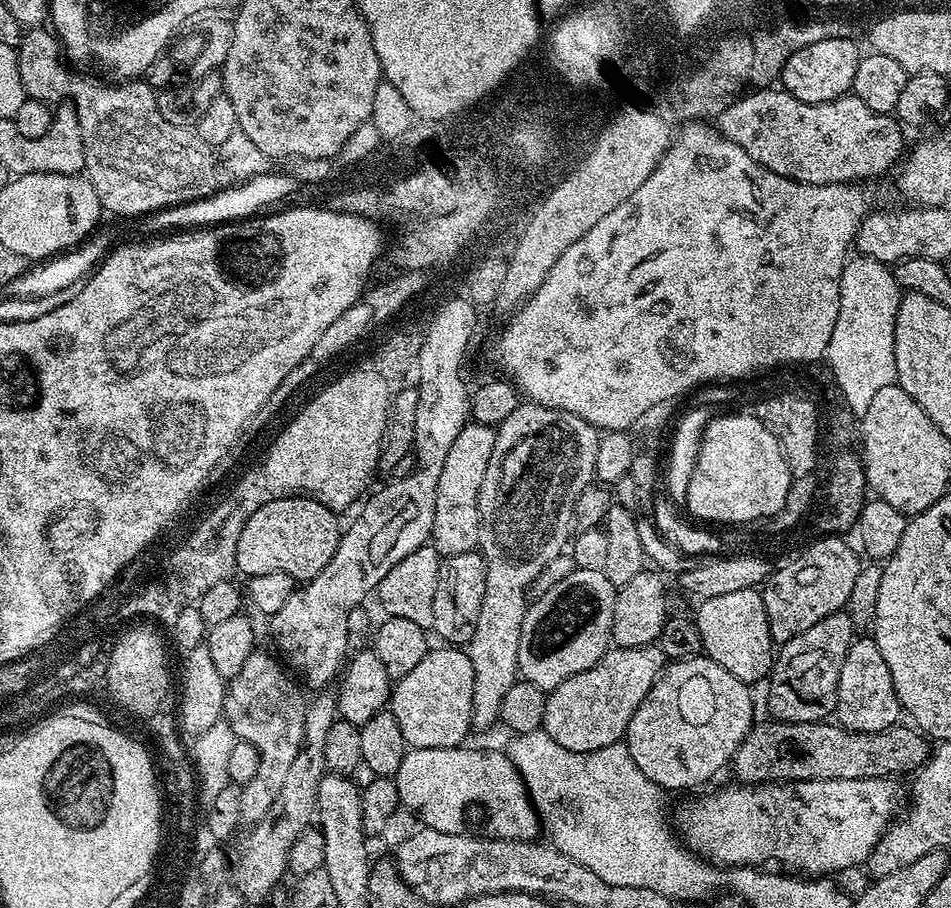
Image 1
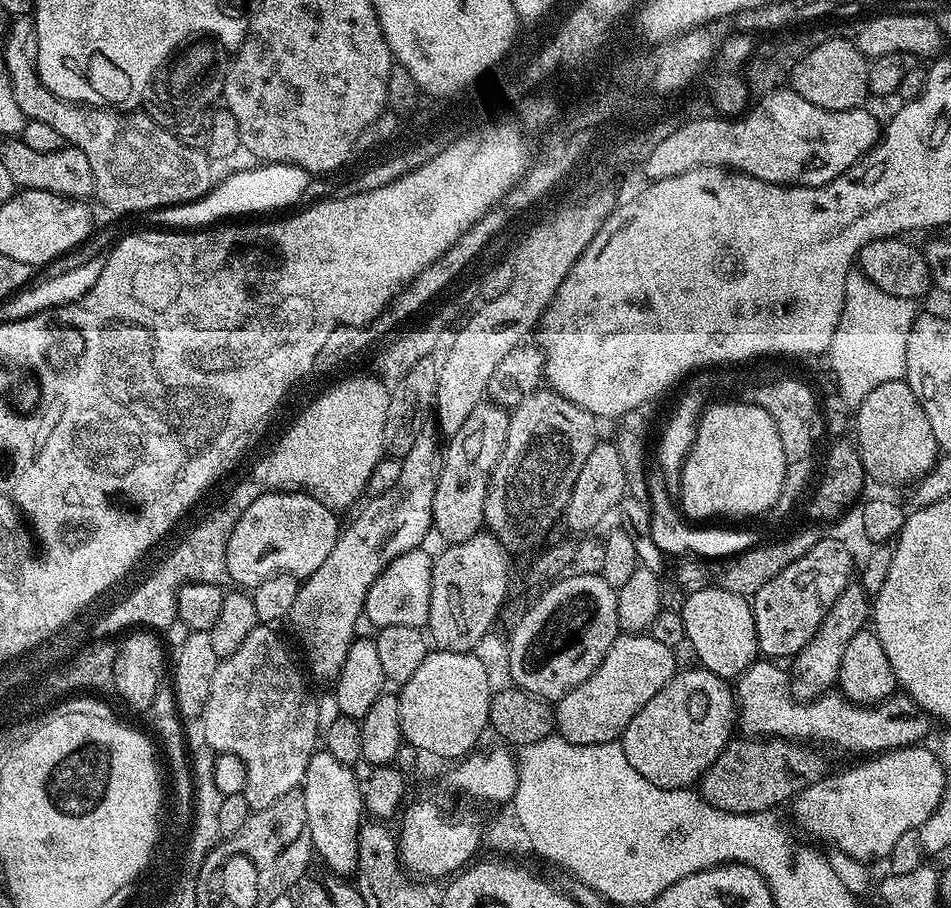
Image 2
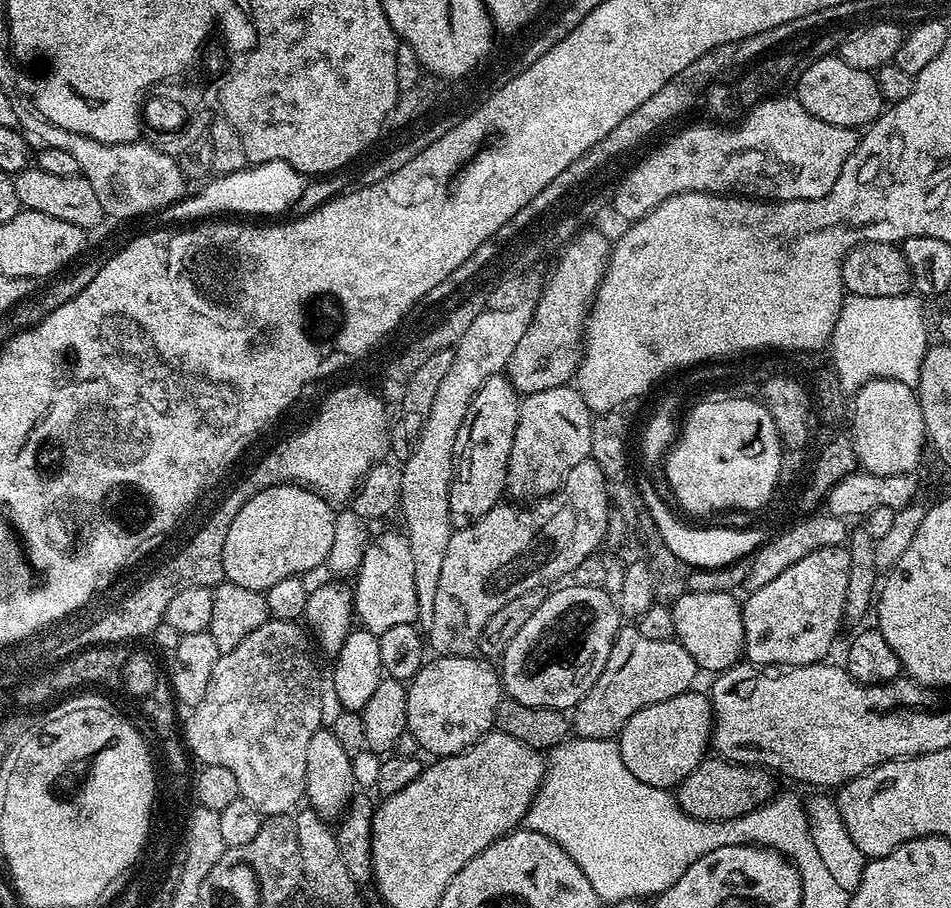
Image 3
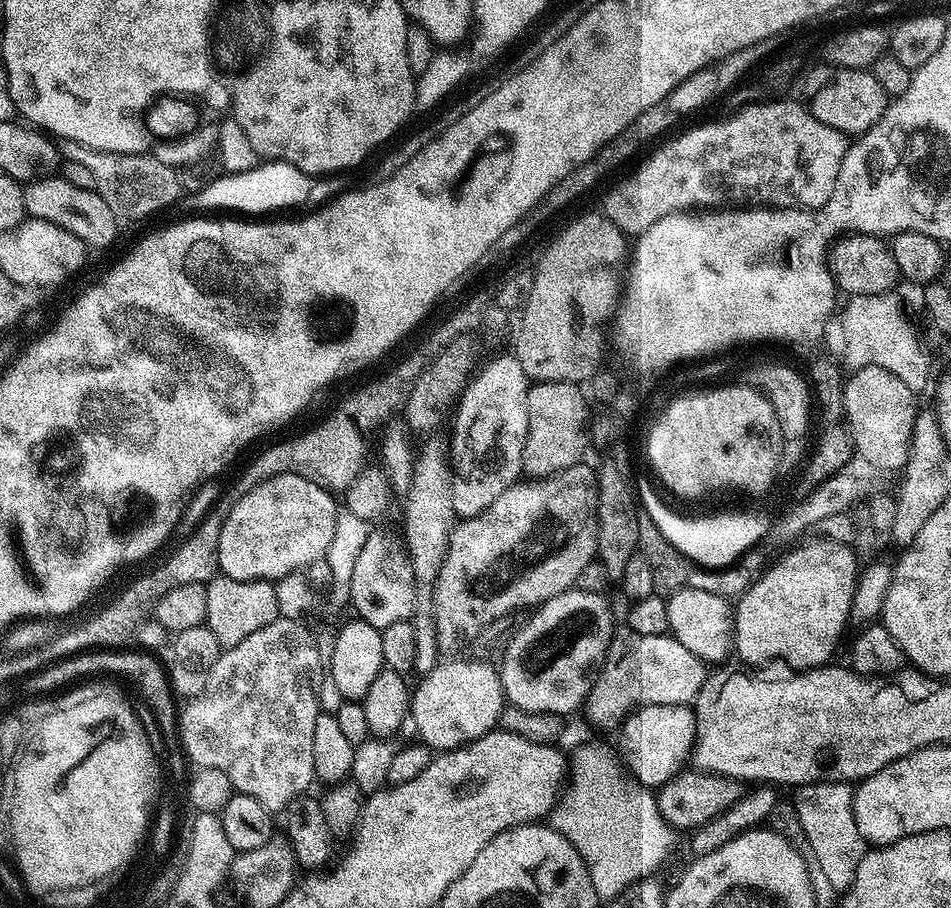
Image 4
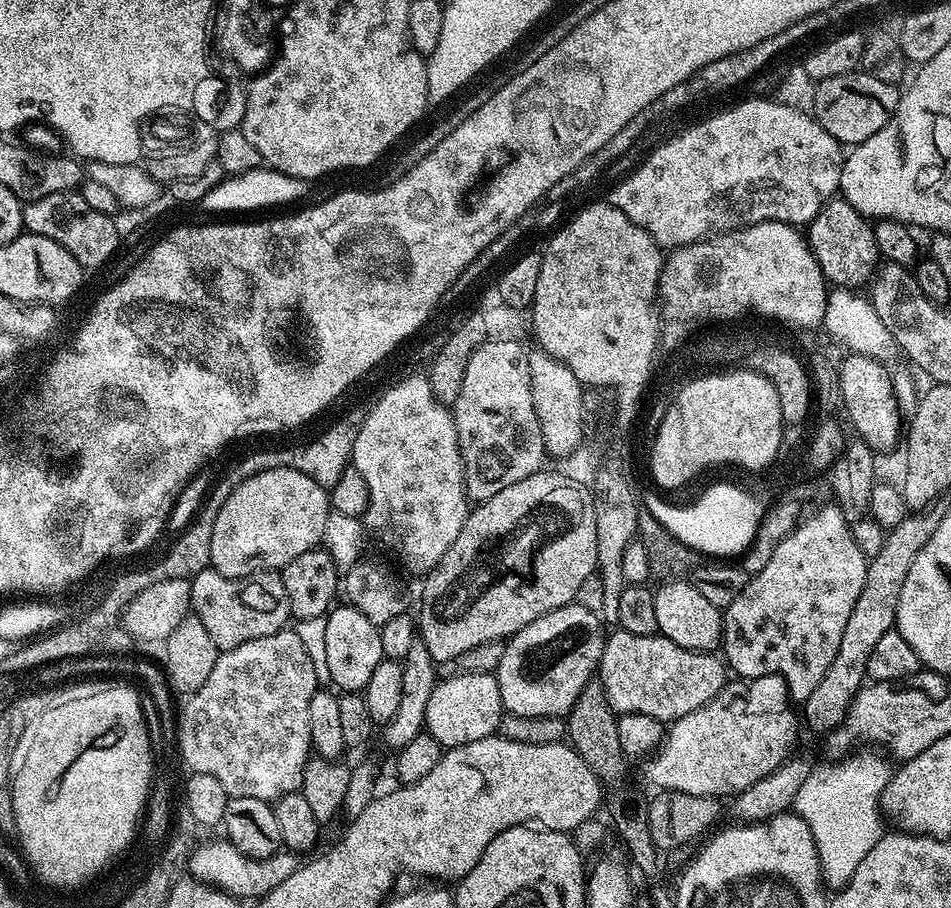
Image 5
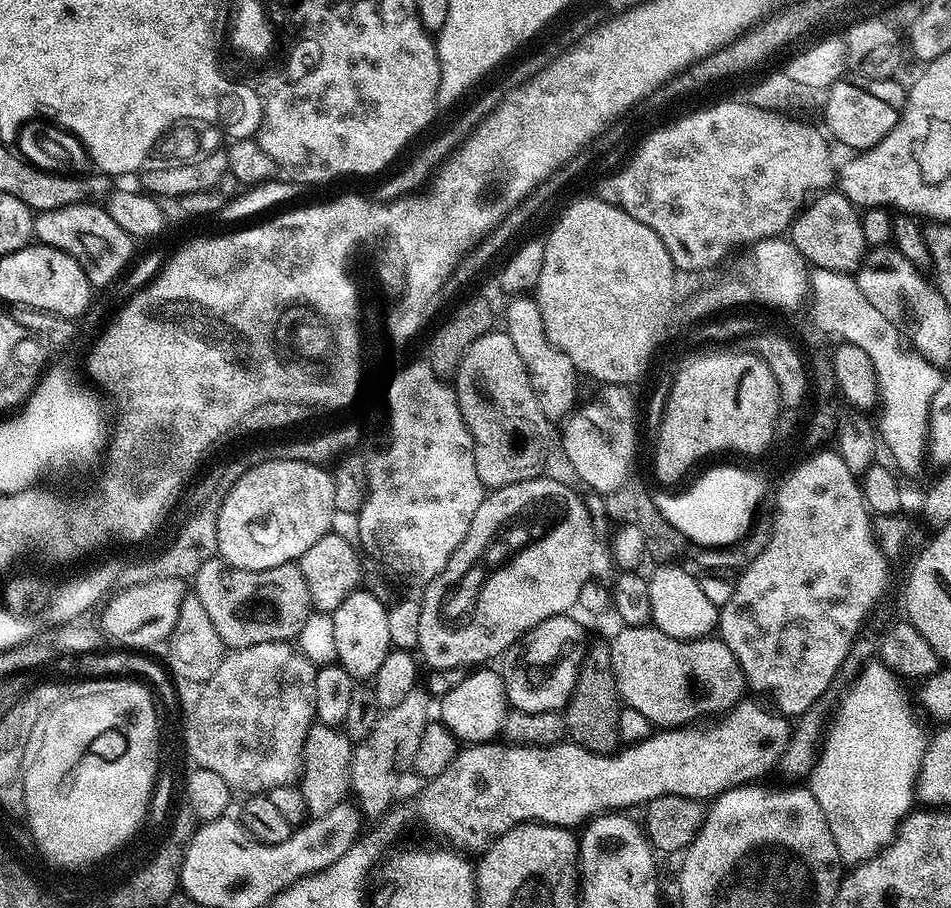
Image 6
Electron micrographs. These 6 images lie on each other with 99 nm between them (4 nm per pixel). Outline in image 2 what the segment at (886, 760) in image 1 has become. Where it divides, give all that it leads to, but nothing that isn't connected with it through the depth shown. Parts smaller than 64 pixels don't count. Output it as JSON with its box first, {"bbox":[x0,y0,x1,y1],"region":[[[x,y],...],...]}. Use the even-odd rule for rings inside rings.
{"bbox":[698,738,826,814],"region":[[[781,738],[733,739],[700,777],[698,791],[706,802],[710,802],[710,806],[714,806],[723,812],[733,812],[734,814],[771,812],[779,809],[781,807],[779,804],[786,803],[788,799],[789,803],[793,797],[809,788],[814,782],[824,779],[826,775],[824,760],[815,751],[819,752],[807,743]]]}

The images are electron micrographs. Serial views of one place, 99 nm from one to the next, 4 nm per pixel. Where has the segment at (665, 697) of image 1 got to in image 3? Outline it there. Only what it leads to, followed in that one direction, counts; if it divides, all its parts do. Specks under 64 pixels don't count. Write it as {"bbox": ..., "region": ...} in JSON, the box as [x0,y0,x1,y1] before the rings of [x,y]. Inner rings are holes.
{"bbox":[618,690,712,789],"region":[[[689,690],[678,694],[674,698],[666,698],[649,708],[638,710],[626,722],[626,726],[620,731],[618,743],[620,745],[620,757],[626,762],[626,770],[638,778],[638,782],[646,782],[646,786],[658,786],[659,788],[675,789],[689,776],[701,762],[706,759],[712,738],[712,701],[697,690]]]}

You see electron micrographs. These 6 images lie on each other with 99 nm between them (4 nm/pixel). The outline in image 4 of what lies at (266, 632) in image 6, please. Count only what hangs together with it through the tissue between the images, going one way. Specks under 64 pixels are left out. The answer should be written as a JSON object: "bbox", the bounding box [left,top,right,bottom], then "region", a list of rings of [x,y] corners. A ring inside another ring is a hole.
{"bbox":[206,574,281,649],"region":[[[217,574],[206,585],[206,627],[218,638],[221,649],[233,648],[242,642],[242,638],[250,638],[254,630],[262,630],[262,626],[270,626],[270,622],[281,619],[278,610],[278,594],[276,585],[270,580],[235,580],[223,574]]]}

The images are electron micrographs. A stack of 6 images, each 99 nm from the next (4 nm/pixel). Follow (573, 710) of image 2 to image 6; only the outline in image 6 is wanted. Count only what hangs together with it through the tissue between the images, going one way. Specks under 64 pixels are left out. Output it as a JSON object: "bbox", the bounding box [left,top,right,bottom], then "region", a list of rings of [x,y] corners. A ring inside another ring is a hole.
{"bbox":[610,626,746,730],"region":[[[627,626],[619,629],[621,632],[617,634],[613,640],[610,640],[612,649],[612,669],[614,670],[614,679],[616,680],[617,693],[625,705],[634,710],[638,710],[638,714],[642,714],[642,718],[646,718],[650,723],[660,730],[669,730],[672,728],[683,728],[691,725],[699,716],[712,716],[715,712],[728,714],[732,712],[738,704],[745,699],[746,681],[744,671],[738,666],[738,662],[734,658],[734,654],[730,654],[730,650],[725,646],[724,641],[719,638],[701,638],[698,640],[675,640],[673,636],[666,635],[662,630],[658,630],[654,626],[645,626],[643,628],[630,628]]]}

